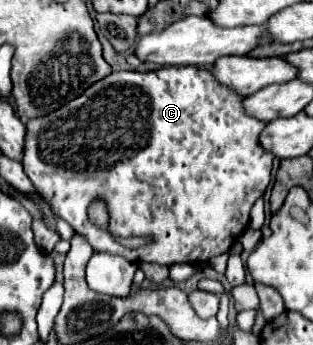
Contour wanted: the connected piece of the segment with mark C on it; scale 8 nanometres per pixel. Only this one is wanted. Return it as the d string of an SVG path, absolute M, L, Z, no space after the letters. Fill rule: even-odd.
M167 66L167 68L153 70L153 72L129 72L129 70L111 72L107 78L95 82L81 96L63 104L59 110L51 112L49 116L35 118L35 120L27 122L27 138L25 138L25 152L23 152L21 164L25 168L25 174L33 182L35 190L49 204L53 214L57 218L65 220L75 232L81 232L81 236L85 236L85 240L89 240L89 244L93 246L95 252L119 254L119 256L125 256L129 262L157 262L161 266L187 262L187 264L199 266L199 264L205 264L219 254L229 252L233 242L239 238L239 234L249 224L249 210L263 196L263 192L265 192L265 188L269 186L269 180L271 180L273 156L257 144L257 136L265 128L265 122L247 116L243 112L241 100L243 100L243 96L223 88L211 76L211 72L207 68L199 68L199 66ZM95 200L105 202L105 208L107 208L107 214L109 214L105 228L97 226L89 218L89 206ZM133 236L147 236L147 238L151 238L151 242L143 244L139 248L127 248L119 242L121 238L133 238Z

